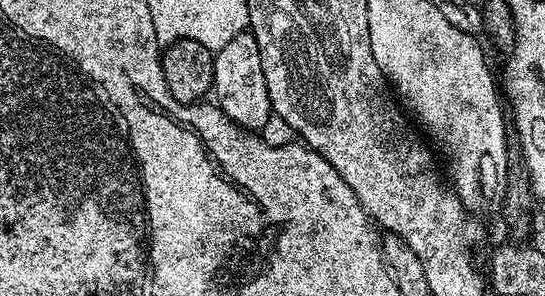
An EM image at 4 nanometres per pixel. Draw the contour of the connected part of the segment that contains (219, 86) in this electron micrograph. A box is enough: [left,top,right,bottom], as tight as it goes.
[211,32,273,132]

